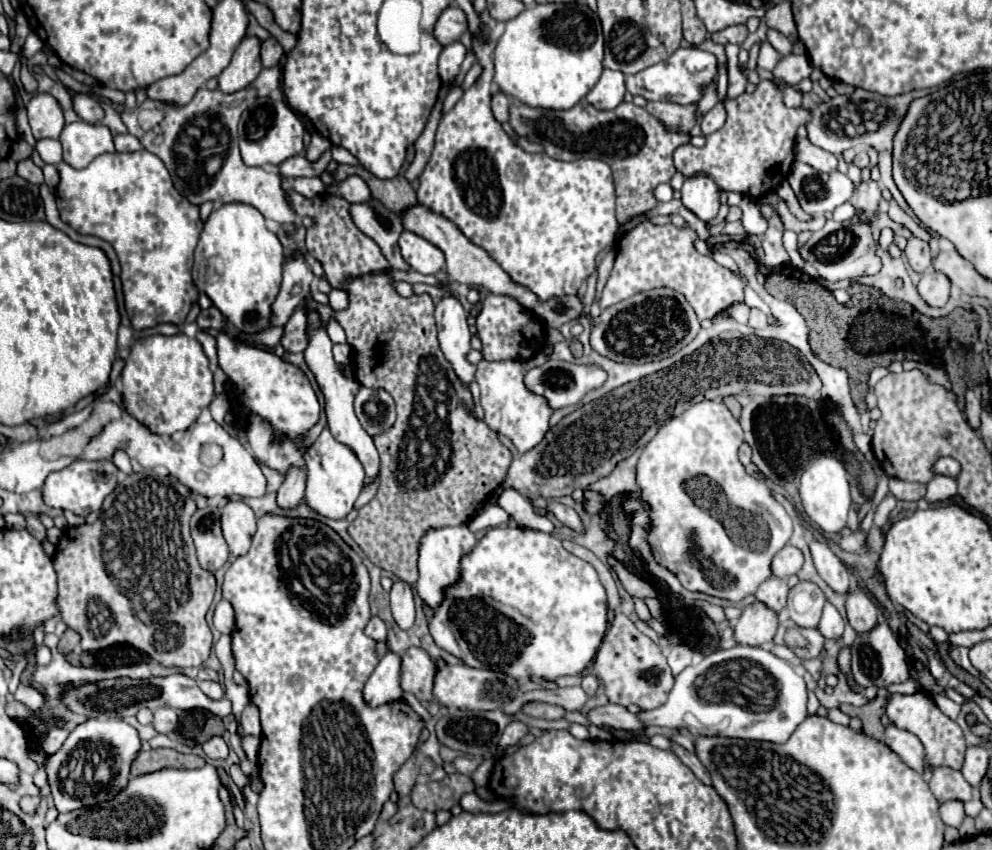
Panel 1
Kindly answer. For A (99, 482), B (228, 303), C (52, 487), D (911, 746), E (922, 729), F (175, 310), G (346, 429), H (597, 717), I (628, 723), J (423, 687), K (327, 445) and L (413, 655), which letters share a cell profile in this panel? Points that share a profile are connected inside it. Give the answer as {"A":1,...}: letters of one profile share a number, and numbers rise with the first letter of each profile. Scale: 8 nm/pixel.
{"A":1,"B":2,"C":1,"D":3,"E":4,"F":5,"G":6,"H":7,"I":7,"J":8,"K":9,"L":8}

